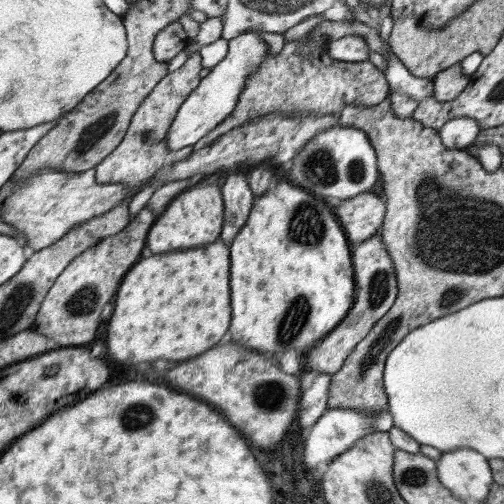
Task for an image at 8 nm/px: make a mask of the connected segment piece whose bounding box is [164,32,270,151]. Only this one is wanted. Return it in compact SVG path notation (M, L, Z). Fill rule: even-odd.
M246 32L236 38L231 38L228 46L226 58L210 69L210 72L200 80L196 90L193 90L180 105L164 140L168 150L176 151L185 146L193 146L204 135L216 128L220 121L224 121L230 113L234 112L234 105L240 100L248 73L254 73L258 69L263 57L270 50L268 43L254 32Z

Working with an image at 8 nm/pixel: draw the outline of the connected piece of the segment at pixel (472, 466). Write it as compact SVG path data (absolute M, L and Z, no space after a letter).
M460 448L441 454L436 460L437 474L440 482L460 500L486 500L492 483L493 472L489 459L477 450Z

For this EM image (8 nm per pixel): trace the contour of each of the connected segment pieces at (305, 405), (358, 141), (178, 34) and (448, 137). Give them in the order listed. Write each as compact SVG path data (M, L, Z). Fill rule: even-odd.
M316 374L310 388L300 397L298 424L300 429L310 428L328 409L328 387L332 383L332 374Z
M339 124L324 130L322 134L316 134L284 168L294 184L331 203L371 192L380 178L376 153L367 134L358 128Z
M180 20L170 22L164 30L161 30L154 39L152 47L153 56L157 62L168 63L183 50L189 46L190 38L183 29Z
M452 118L440 129L436 130L440 134L442 144L450 150L463 150L474 142L474 138L482 132L483 128L478 125L478 121L472 118Z

